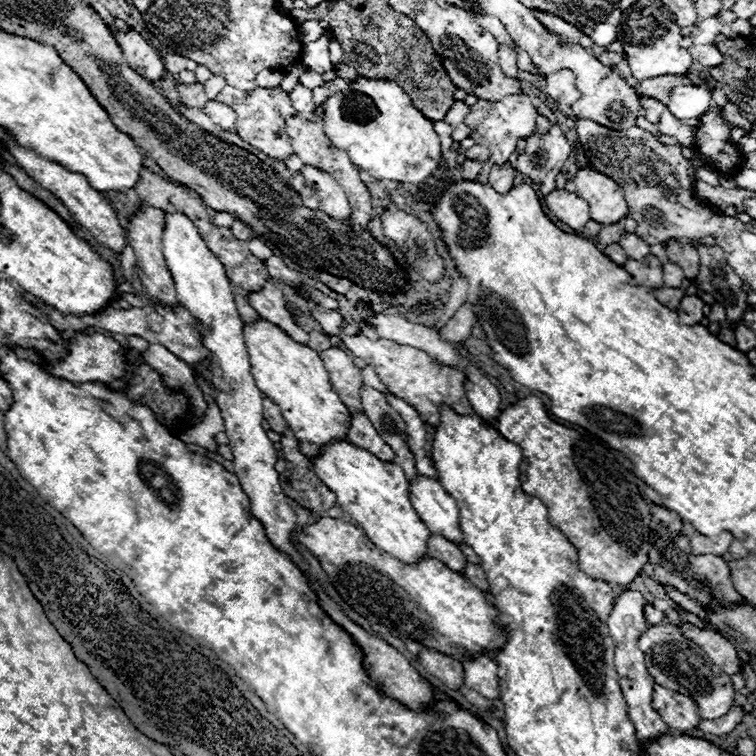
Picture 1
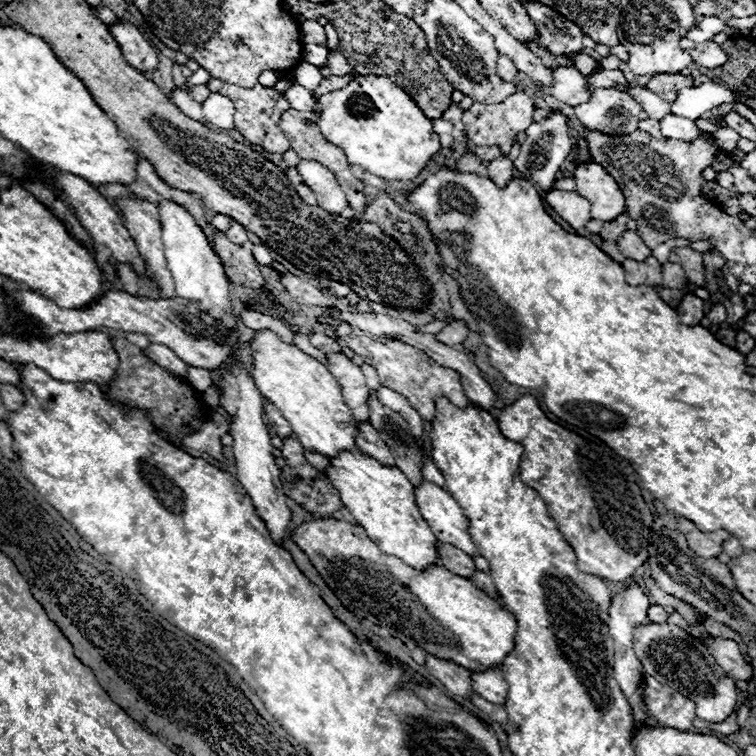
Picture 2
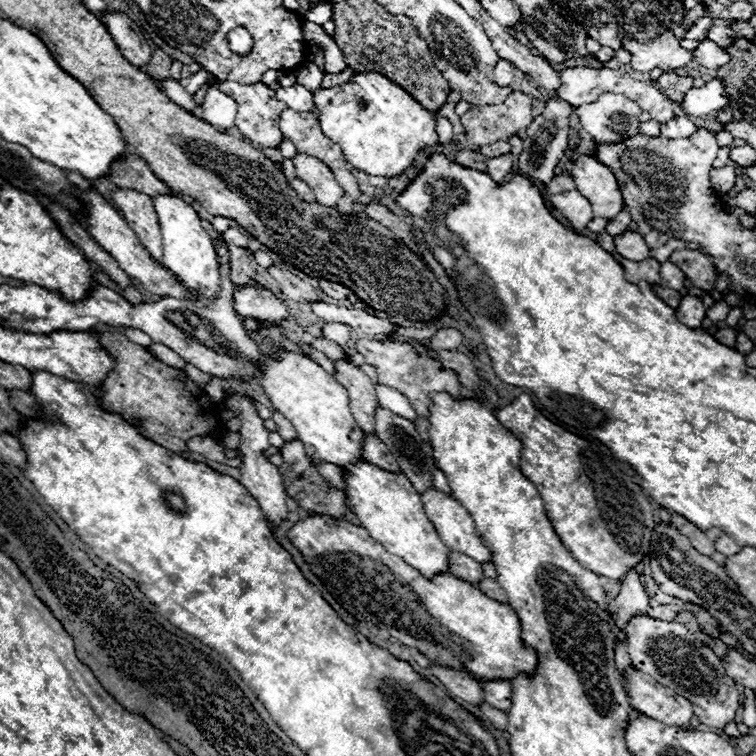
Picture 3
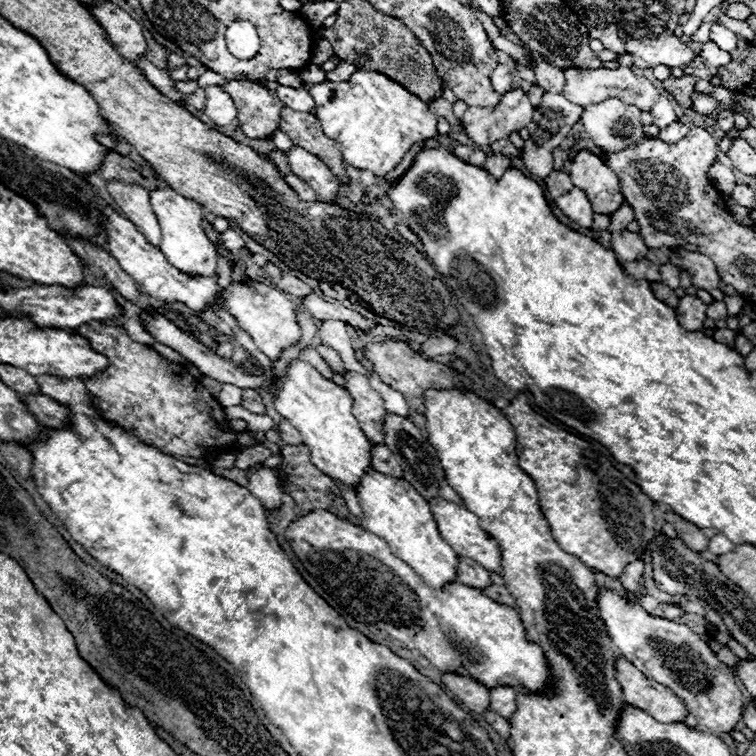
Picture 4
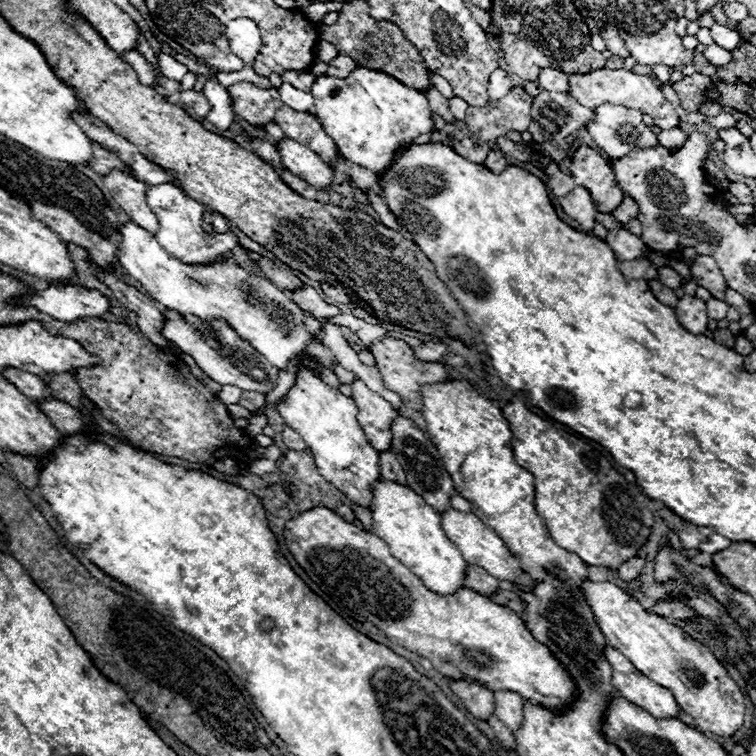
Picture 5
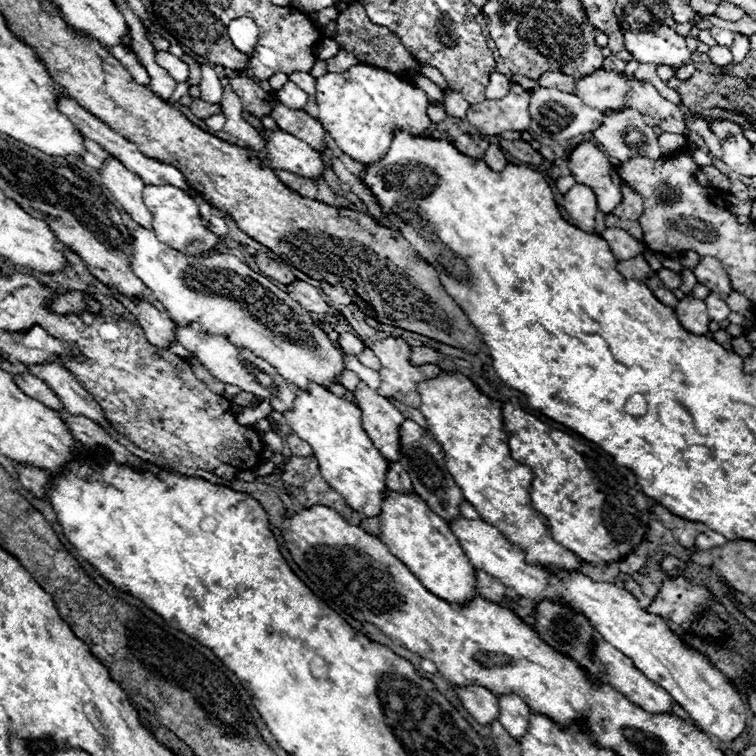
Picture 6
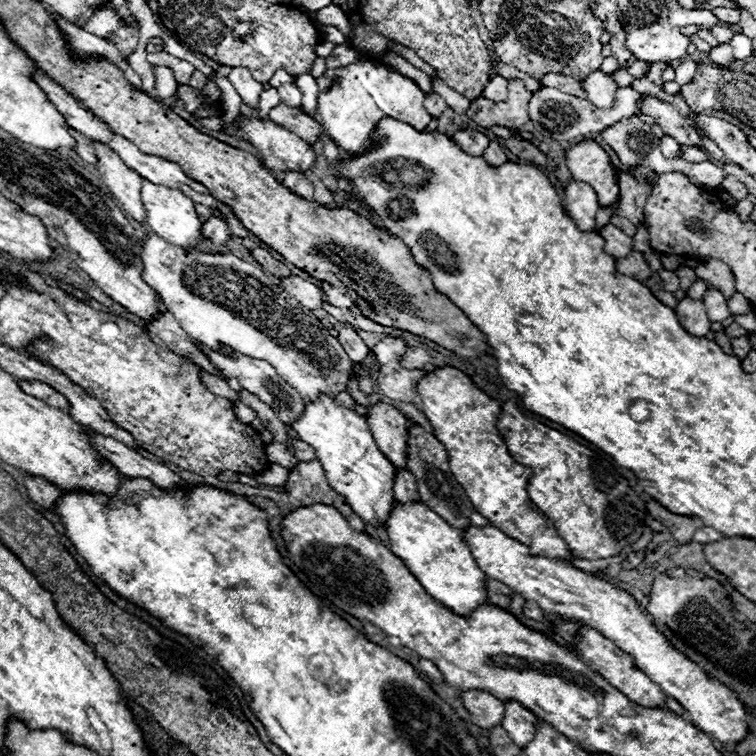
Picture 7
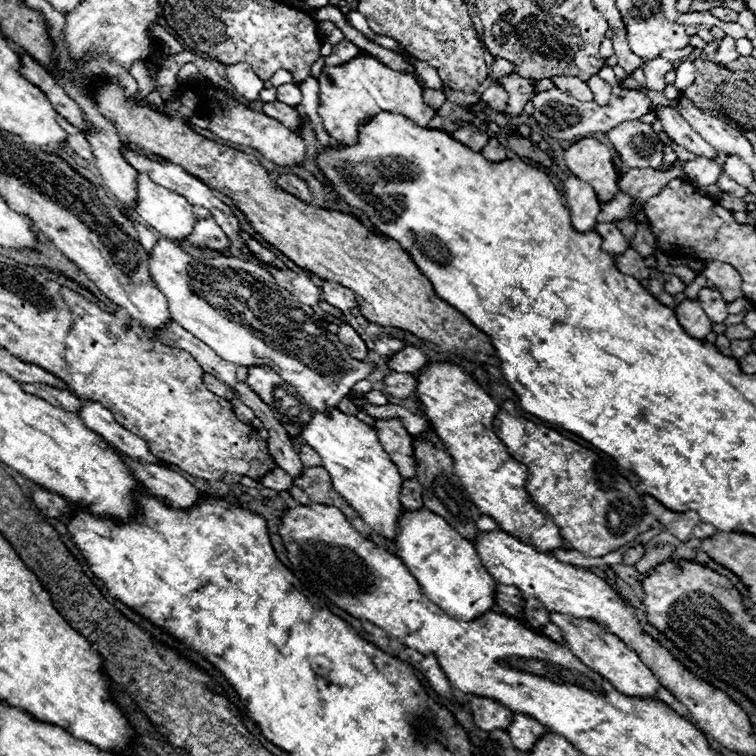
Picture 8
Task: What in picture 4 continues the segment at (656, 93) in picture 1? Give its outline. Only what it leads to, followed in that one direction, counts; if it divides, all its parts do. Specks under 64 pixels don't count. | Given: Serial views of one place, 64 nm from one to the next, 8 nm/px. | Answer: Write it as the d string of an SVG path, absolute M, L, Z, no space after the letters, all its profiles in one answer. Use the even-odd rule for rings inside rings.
M670 76L662 84L664 84L666 92L670 92L680 106L692 108L692 92L694 92L694 86L696 86L696 76L682 76L682 78Z

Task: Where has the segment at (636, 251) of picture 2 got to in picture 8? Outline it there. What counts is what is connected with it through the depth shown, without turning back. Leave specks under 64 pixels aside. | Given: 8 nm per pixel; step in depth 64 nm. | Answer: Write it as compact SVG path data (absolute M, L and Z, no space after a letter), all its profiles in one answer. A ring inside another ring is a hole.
M612 222L596 224L594 230L602 236L602 250L604 252L618 256L618 252L626 252L626 248L630 248L630 242L622 236L622 232Z

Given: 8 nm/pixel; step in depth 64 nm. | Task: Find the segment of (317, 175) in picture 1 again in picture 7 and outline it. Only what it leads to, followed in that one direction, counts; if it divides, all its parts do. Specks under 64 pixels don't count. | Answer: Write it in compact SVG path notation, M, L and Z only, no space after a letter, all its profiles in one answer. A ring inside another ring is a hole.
M240 114L234 124L230 124L230 126L222 124L222 132L228 134L228 136L232 136L232 138L250 142L254 148L258 148L258 152L262 154L264 164L268 164L270 170L278 172L278 168L294 168L294 172L304 172L304 170L310 170L310 166L314 164L314 152L312 152L310 144L306 140L298 138L296 134L292 134L290 130L278 126L272 120L248 118L248 116Z

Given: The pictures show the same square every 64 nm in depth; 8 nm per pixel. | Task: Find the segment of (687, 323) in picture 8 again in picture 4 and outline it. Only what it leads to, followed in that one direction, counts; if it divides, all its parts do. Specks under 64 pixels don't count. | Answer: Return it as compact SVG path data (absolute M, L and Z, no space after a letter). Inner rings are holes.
M684 296L676 306L676 316L678 316L678 322L690 332L704 330L706 304L696 296Z

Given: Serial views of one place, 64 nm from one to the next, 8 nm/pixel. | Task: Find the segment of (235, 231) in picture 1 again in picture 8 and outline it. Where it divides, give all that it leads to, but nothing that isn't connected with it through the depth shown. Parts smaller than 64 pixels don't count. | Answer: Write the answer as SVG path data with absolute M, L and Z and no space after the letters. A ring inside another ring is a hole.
M138 172L138 196L136 196L136 210L140 218L144 218L152 228L156 228L162 236L170 240L182 240L194 228L192 204L150 180L148 174Z

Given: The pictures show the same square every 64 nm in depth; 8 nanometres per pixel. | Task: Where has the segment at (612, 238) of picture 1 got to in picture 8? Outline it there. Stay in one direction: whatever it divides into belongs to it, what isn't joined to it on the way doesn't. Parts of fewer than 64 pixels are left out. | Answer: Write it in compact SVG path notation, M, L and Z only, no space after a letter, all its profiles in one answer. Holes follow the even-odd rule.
M676 160L676 164L670 170L652 170L652 168L642 168L642 170L628 170L624 174L620 174L620 190L630 192L630 196L634 196L636 200L642 200L642 204L656 196L672 178L680 178L680 180L688 180L690 176L682 170L684 160Z

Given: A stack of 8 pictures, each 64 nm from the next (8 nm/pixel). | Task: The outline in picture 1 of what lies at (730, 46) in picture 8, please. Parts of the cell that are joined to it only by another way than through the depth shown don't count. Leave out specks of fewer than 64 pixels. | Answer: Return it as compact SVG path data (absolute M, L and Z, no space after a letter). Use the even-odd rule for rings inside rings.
M716 44L692 46L692 48L688 48L688 52L690 52L690 56L692 56L698 64L702 64L702 66L706 66L706 68L714 68L716 64L722 64L722 60L724 60L724 56L722 56L722 52L716 48Z

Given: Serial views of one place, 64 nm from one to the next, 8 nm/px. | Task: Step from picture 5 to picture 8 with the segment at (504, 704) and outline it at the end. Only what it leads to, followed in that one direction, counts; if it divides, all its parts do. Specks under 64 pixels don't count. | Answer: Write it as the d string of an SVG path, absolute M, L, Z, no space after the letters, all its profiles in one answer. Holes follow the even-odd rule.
M512 714L512 716L514 724L508 728L512 744L522 752L530 752L536 746L536 742L546 734L546 728L528 716L522 714Z

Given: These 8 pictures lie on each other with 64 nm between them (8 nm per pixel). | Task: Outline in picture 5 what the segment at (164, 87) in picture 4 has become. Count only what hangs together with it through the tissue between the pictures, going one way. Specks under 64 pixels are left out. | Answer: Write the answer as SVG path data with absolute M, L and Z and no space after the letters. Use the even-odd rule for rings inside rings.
M132 50L132 52L126 52L126 54L118 54L124 62L128 62L132 68L134 68L134 72L136 72L136 76L138 76L138 80L142 82L142 84L148 84L148 86L152 86L154 82L156 82L156 76L154 76L154 72L152 72L152 68L150 68L150 64L136 52L136 50Z

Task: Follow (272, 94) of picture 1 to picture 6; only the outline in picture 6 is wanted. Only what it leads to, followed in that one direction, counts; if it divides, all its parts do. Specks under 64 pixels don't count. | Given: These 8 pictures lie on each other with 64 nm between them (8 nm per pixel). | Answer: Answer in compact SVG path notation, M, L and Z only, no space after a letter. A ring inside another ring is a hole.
M232 70L228 74L228 80L230 80L230 86L234 88L234 92L240 96L242 108L246 112L250 112L256 118L262 118L264 114L270 114L272 112L274 104L268 102L266 92L260 88L258 82L254 82L252 78L242 76L238 70Z

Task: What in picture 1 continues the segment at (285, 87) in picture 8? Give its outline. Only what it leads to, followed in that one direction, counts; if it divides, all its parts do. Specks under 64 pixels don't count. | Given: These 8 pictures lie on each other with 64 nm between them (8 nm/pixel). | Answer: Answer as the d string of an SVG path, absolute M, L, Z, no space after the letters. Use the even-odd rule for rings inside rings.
M296 84L290 92L290 102L292 106L298 110L298 112L314 112L316 110L316 104L312 100L312 90L310 88L304 88L302 84Z

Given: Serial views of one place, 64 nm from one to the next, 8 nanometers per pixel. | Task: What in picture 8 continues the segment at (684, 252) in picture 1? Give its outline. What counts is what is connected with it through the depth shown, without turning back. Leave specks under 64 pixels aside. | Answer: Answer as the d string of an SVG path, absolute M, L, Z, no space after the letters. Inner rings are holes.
M706 262L706 268L702 272L708 280L708 286L718 290L724 300L730 304L734 302L736 298L742 298L744 292L742 292L742 278L740 278L740 272L734 270L730 264L722 264L722 262Z

